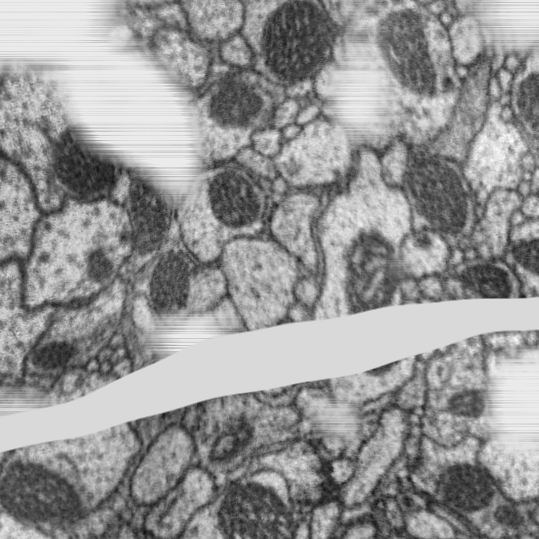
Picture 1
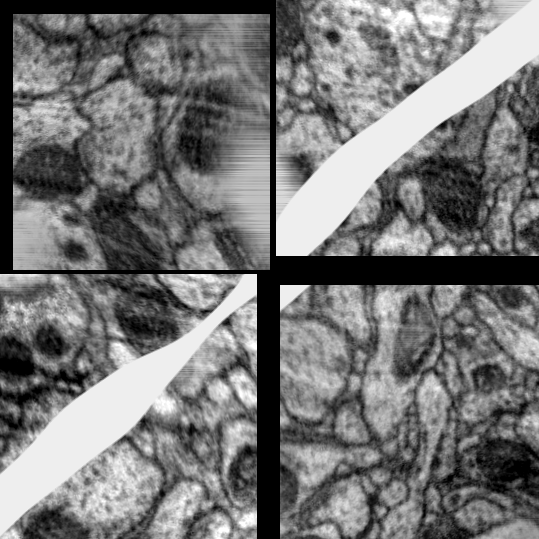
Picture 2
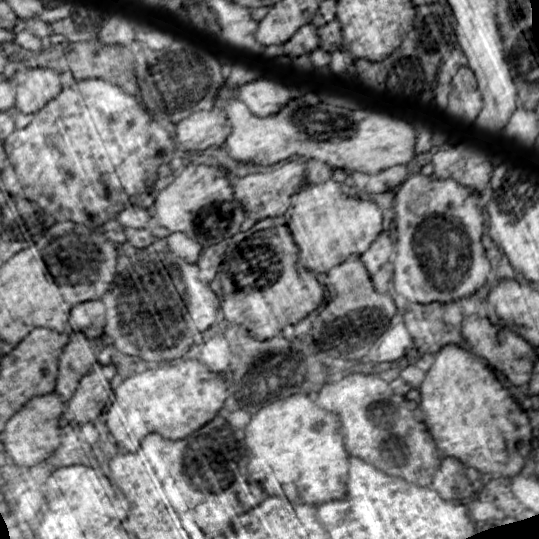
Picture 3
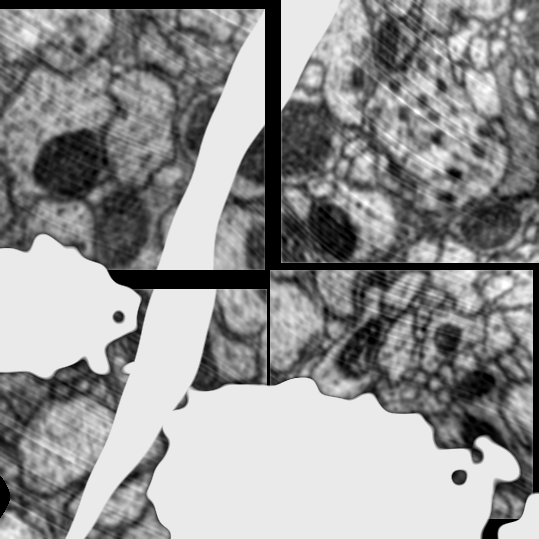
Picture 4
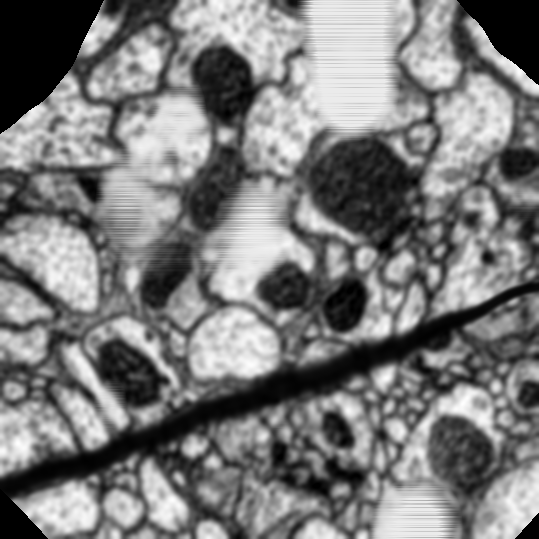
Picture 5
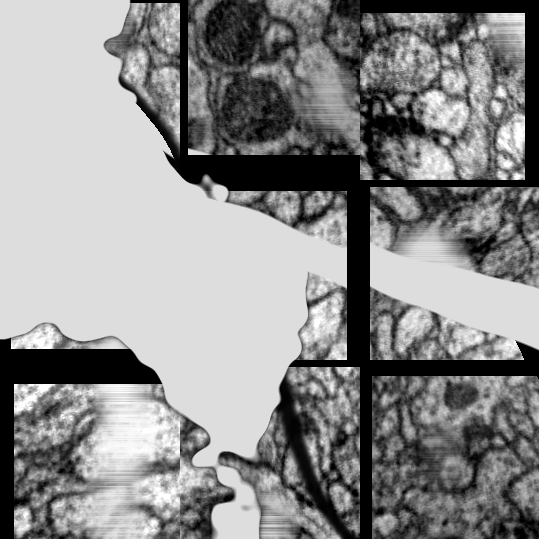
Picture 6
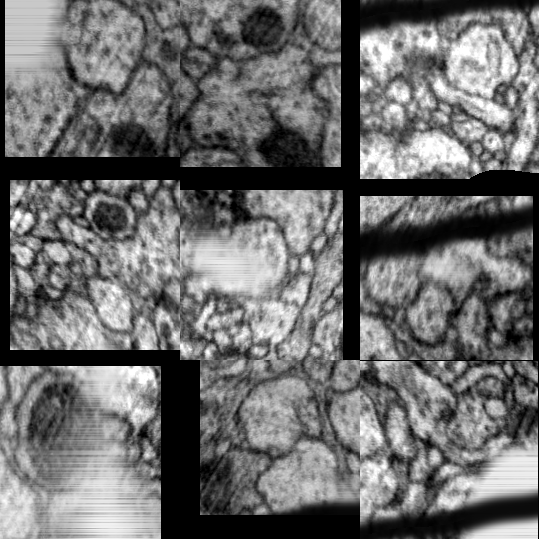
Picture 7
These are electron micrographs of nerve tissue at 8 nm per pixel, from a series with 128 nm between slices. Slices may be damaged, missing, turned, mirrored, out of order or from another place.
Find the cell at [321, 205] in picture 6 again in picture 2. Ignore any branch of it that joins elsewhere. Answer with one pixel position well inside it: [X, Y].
[304, 76]

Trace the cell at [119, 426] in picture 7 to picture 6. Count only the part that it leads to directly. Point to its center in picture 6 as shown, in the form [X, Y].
[278, 35]

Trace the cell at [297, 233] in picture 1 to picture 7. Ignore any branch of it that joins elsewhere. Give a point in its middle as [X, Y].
[374, 484]

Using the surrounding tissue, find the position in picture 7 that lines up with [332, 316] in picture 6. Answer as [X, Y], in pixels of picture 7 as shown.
[376, 474]

